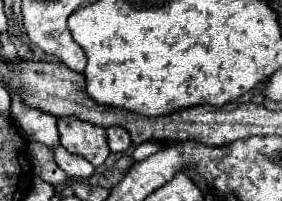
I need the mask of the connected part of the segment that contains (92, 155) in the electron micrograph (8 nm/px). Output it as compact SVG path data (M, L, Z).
M58 118L58 132L60 132L60 144L82 158L86 158L90 164L100 166L110 154L110 148L106 144L106 128L84 124L76 118Z

